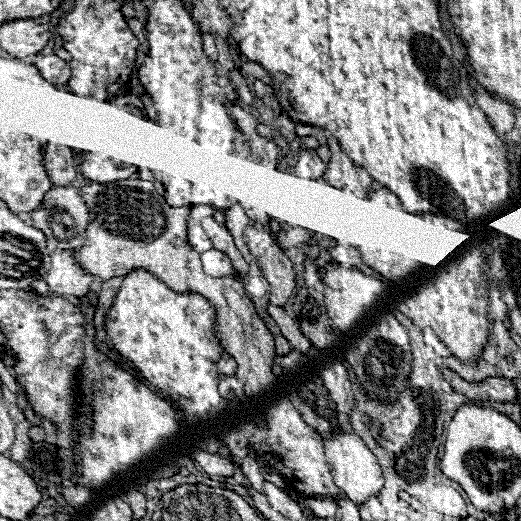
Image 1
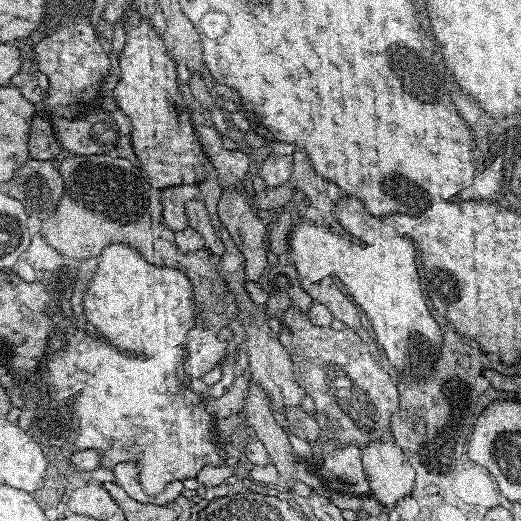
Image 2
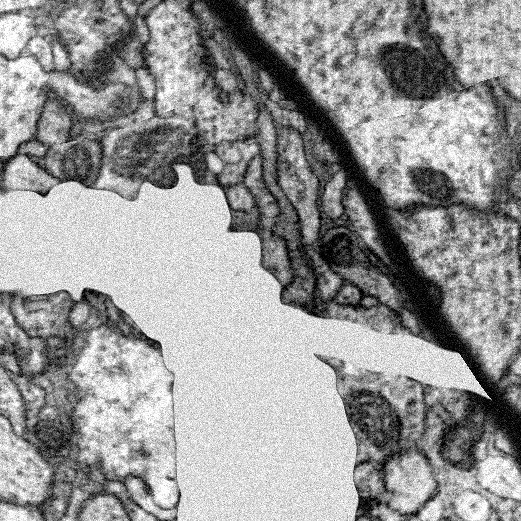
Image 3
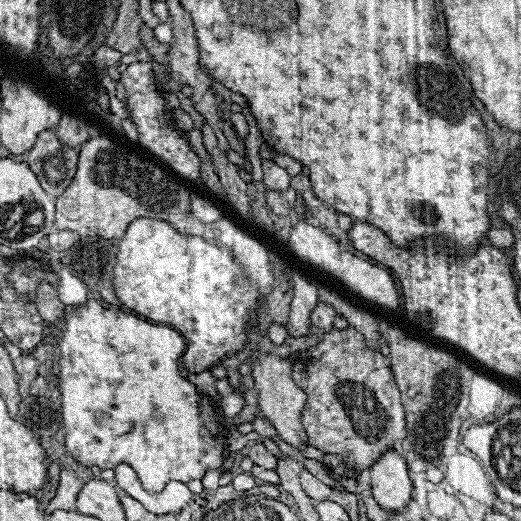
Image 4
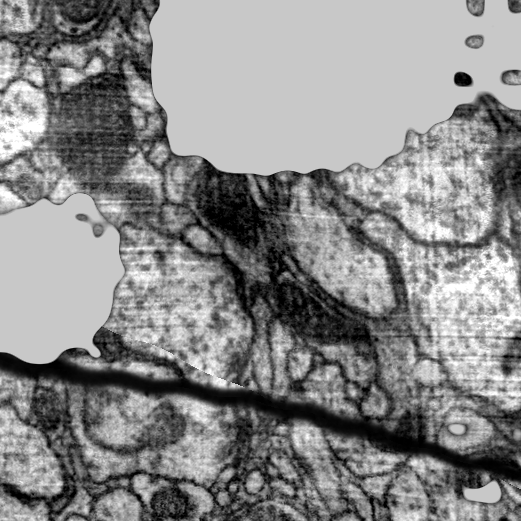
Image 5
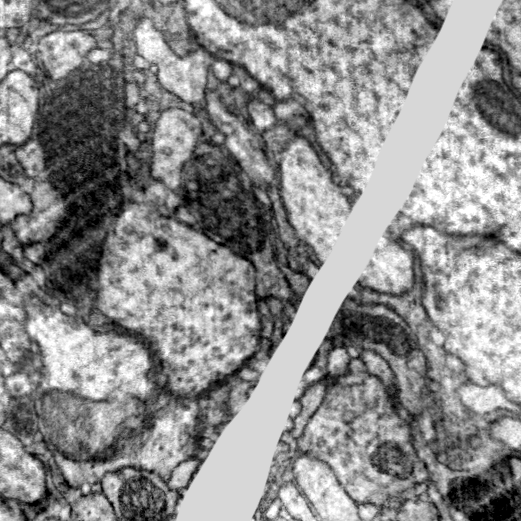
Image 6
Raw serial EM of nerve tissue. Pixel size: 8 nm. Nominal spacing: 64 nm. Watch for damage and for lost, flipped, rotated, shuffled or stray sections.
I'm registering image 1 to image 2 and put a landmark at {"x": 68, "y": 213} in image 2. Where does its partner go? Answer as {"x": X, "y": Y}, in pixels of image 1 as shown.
{"x": 91, "y": 238}

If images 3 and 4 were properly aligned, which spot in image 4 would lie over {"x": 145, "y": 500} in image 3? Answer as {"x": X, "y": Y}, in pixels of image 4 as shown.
{"x": 131, "y": 487}

